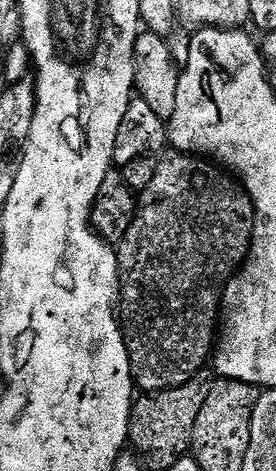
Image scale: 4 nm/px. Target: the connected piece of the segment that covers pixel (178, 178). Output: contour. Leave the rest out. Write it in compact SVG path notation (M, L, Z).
M193 154L162 155L156 161L157 169L151 182L140 193L137 202L137 212L133 215L131 226L133 232L129 233L129 240L119 240L115 245L117 253L117 279L119 281L119 323L121 337L125 340L125 349L129 355L129 365L133 375L134 385L142 393L163 392L167 388L178 388L198 375L197 372L210 359L215 348L215 333L219 328L219 309L221 294L229 277L245 262L249 255L249 239L253 237L253 203L249 200L245 189L232 175L226 174L220 167L214 166L208 159L198 158Z

